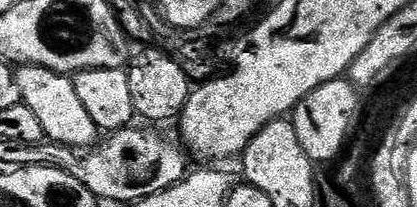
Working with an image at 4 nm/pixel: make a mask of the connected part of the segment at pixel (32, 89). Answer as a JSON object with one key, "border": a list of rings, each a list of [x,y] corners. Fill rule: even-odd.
{"border":[[[19,65],[16,70],[18,79],[18,97],[32,113],[40,119],[40,128],[44,128],[46,138],[57,142],[60,146],[90,148],[99,141],[100,131],[92,116],[80,104],[80,96],[76,96],[73,81],[67,75],[58,74],[43,66]]]}

